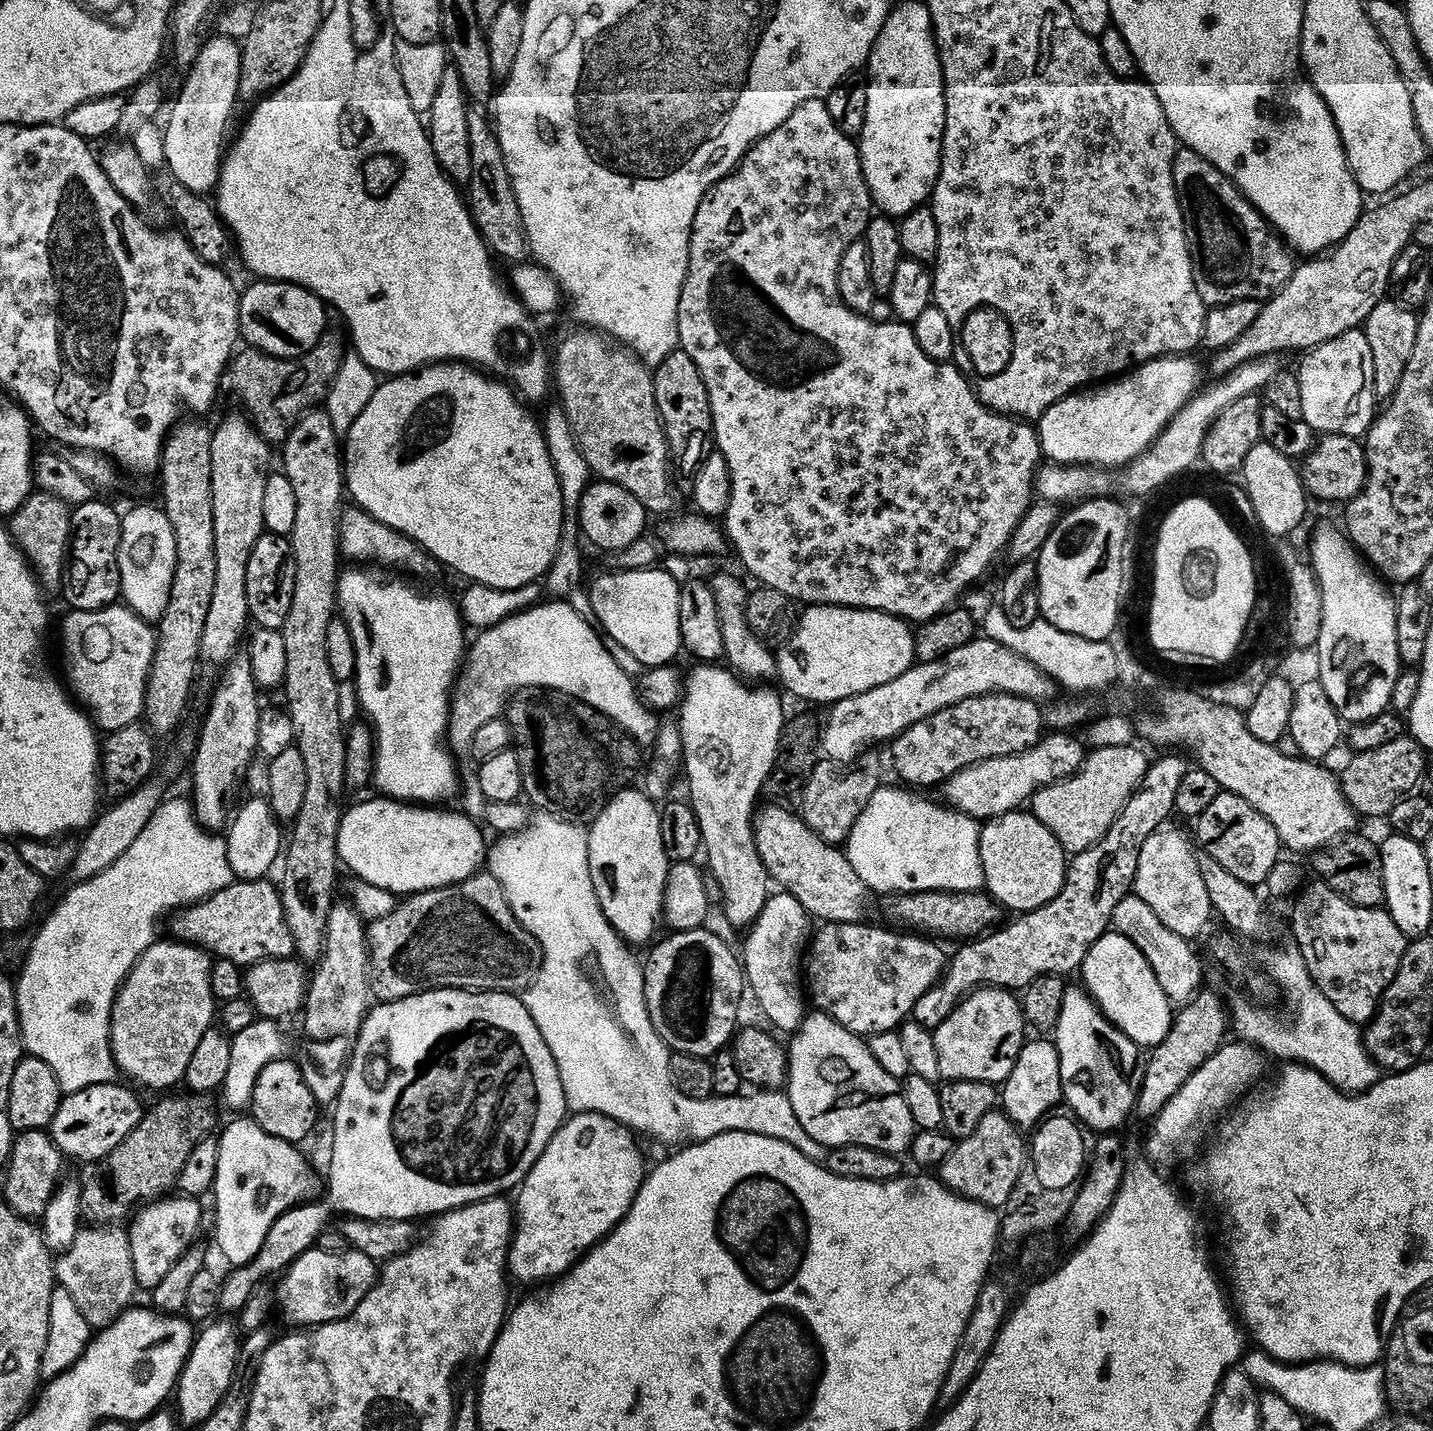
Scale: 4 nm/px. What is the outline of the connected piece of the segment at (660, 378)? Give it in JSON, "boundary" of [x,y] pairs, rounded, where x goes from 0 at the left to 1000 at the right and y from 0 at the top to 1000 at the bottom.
{"boundary":[[[477,245],[471,245],[465,247],[458,253],[458,257],[456,254],[456,281],[463,298],[468,324],[472,331],[475,329],[479,334],[483,334],[498,314],[495,278],[493,275],[493,267],[490,267],[490,261],[487,261],[487,256],[484,256],[484,250],[482,250],[482,247]]]}

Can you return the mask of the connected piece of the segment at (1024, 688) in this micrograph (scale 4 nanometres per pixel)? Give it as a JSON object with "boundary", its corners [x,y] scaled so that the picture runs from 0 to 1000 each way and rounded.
{"boundary":[[[679,446],[674,449],[674,451],[669,451],[669,454],[663,454],[663,457],[652,463],[637,463],[635,470],[636,472],[648,472],[648,498],[657,498],[658,495],[666,493],[674,488],[688,486],[690,484],[703,484],[704,486],[712,486],[724,491],[735,488],[736,476],[733,473],[717,459],[689,446]]]}

